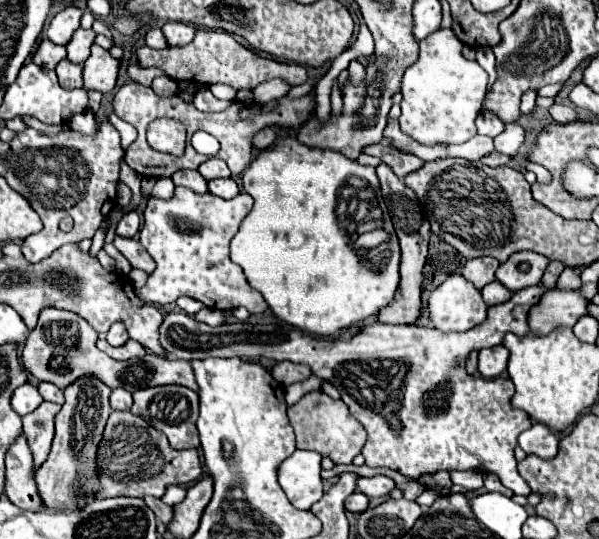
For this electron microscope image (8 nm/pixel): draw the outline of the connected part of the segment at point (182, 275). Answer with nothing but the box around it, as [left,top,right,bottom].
[136,187,268,313]

